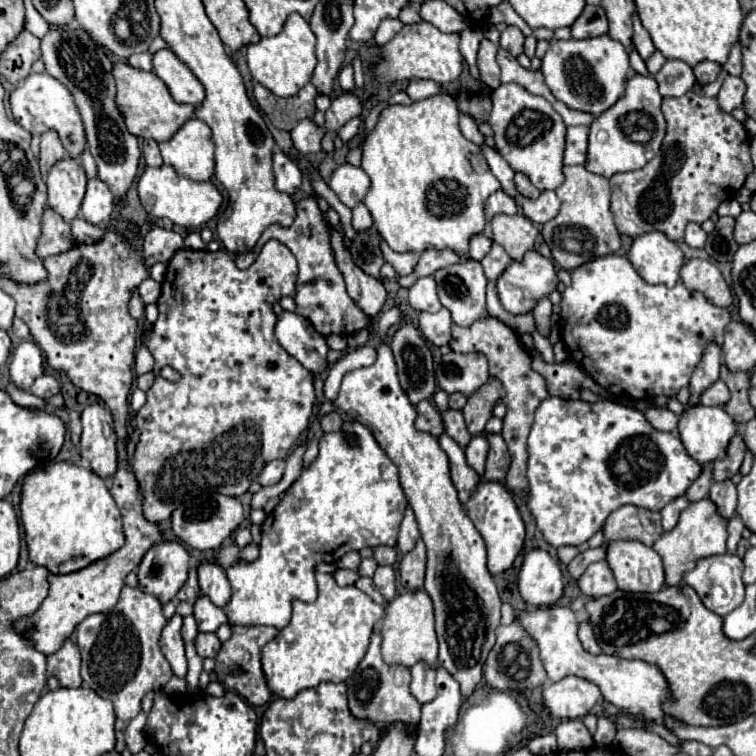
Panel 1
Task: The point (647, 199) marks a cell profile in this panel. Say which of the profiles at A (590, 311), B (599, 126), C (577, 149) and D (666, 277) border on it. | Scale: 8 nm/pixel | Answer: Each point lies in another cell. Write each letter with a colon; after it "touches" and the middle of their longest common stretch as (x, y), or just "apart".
A: apart
B: touches (659, 148)
C: apart
D: touches (656, 230)

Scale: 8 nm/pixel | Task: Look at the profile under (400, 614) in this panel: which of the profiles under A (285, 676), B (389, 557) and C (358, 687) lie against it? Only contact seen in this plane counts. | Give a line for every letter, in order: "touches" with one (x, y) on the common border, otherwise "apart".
A: touches (382, 617)
B: apart
C: touches (383, 656)

